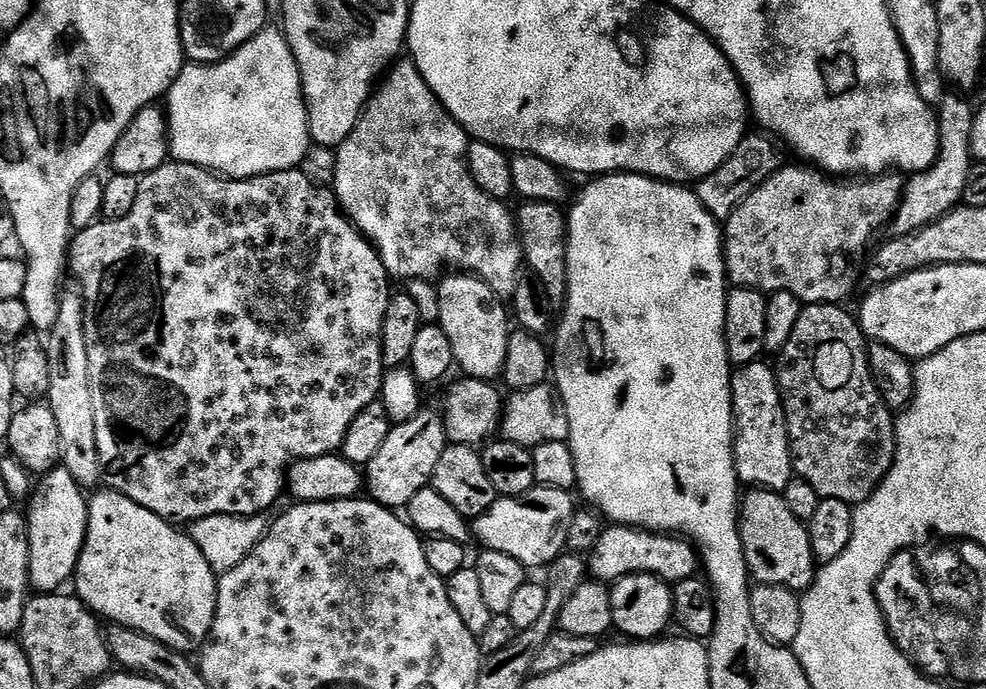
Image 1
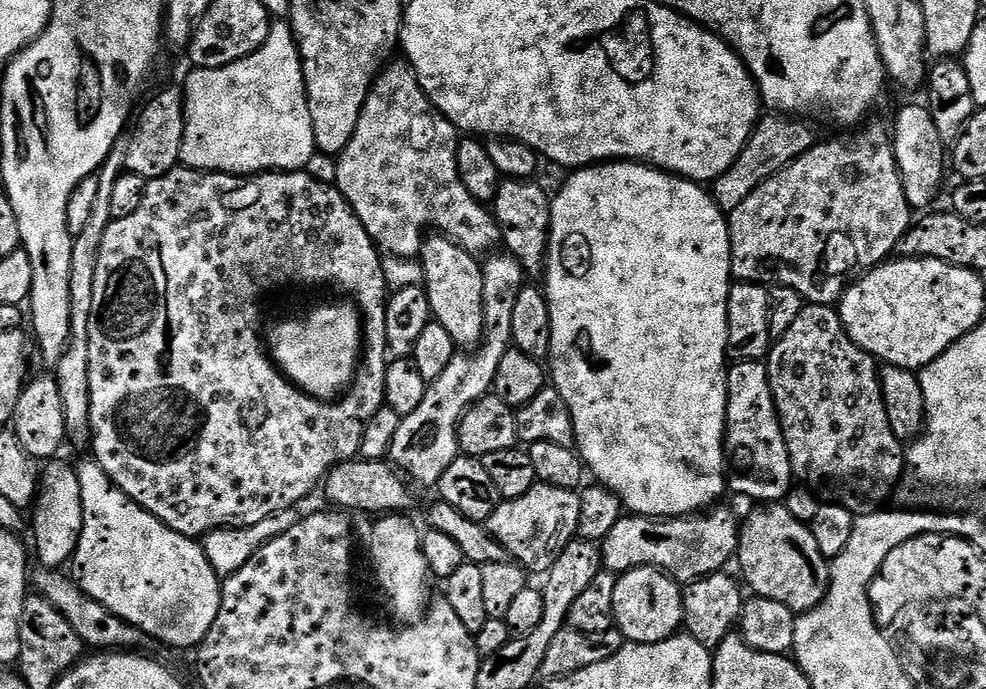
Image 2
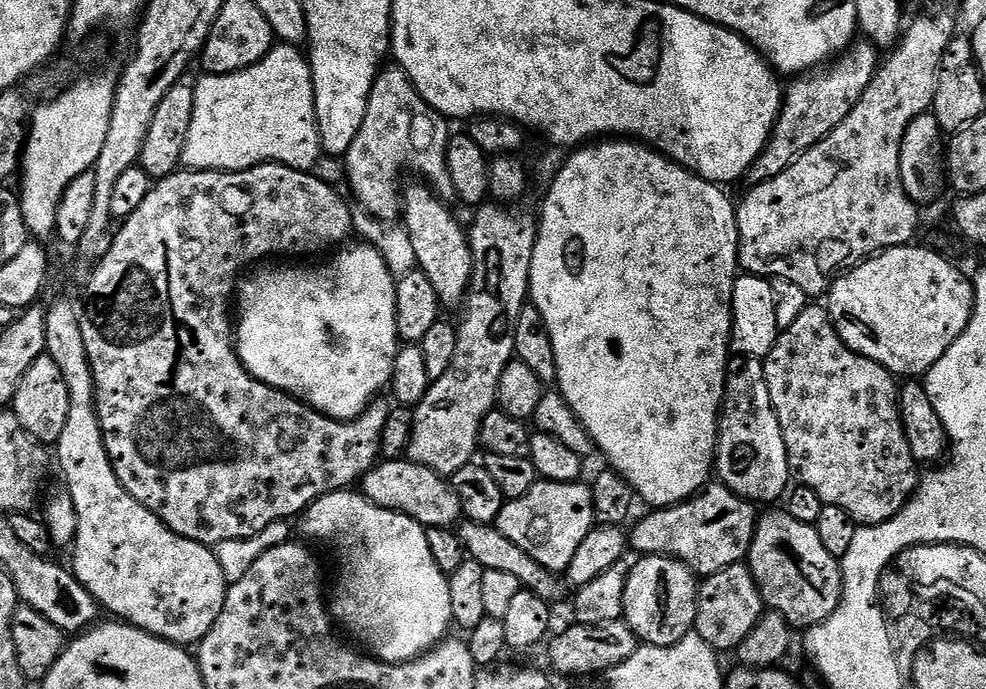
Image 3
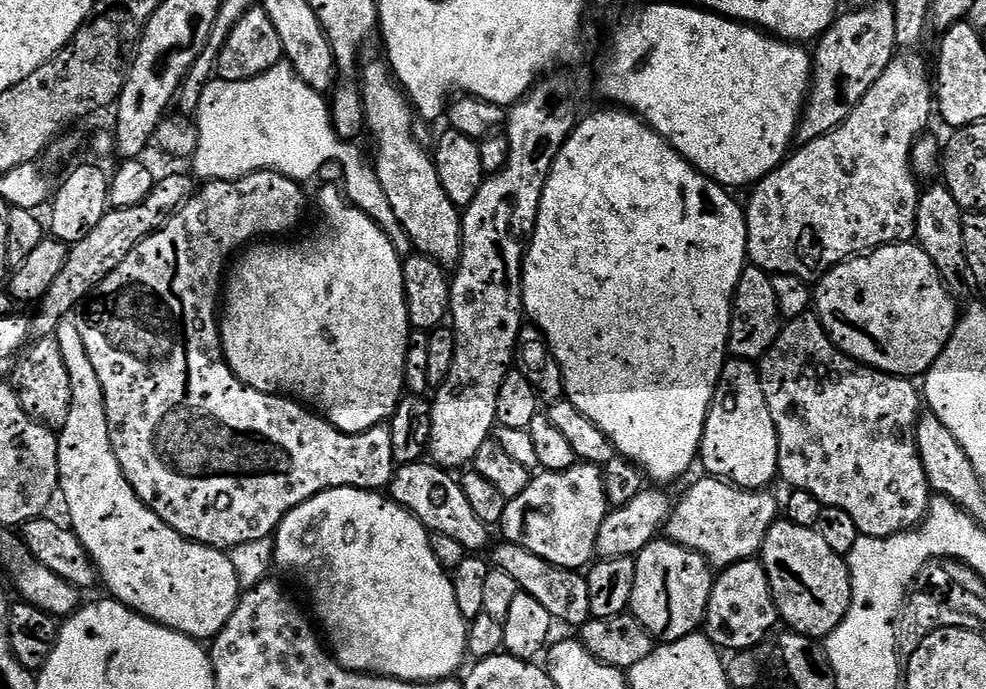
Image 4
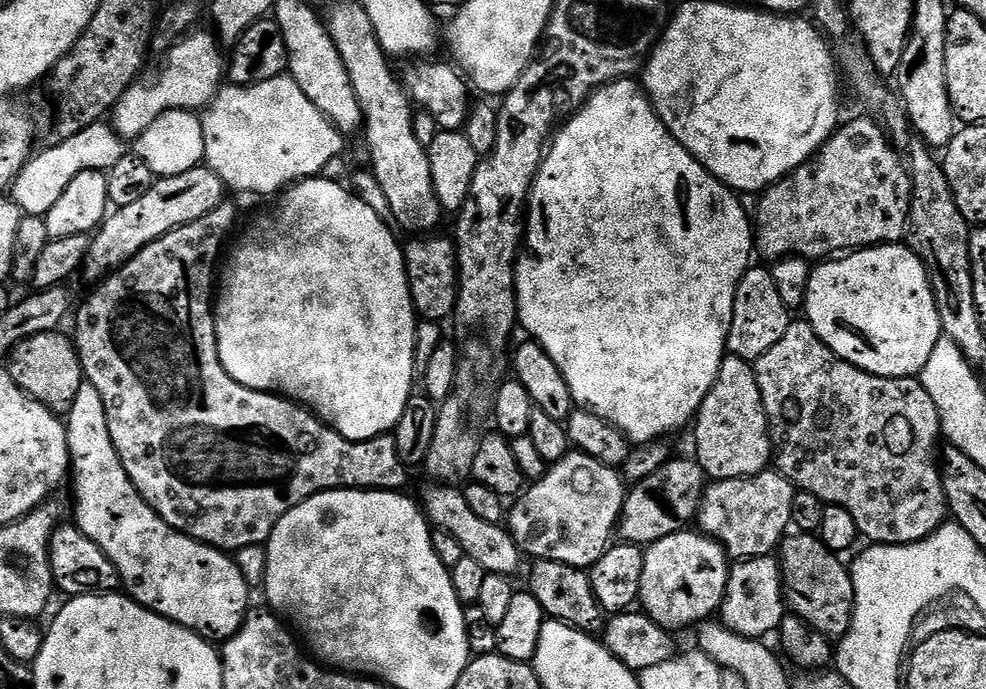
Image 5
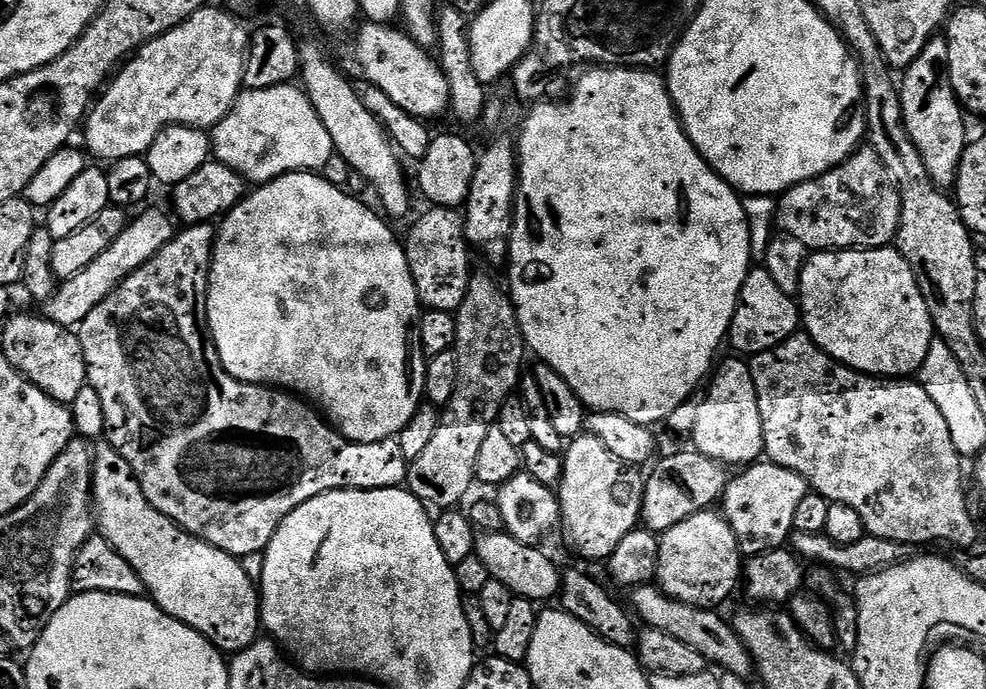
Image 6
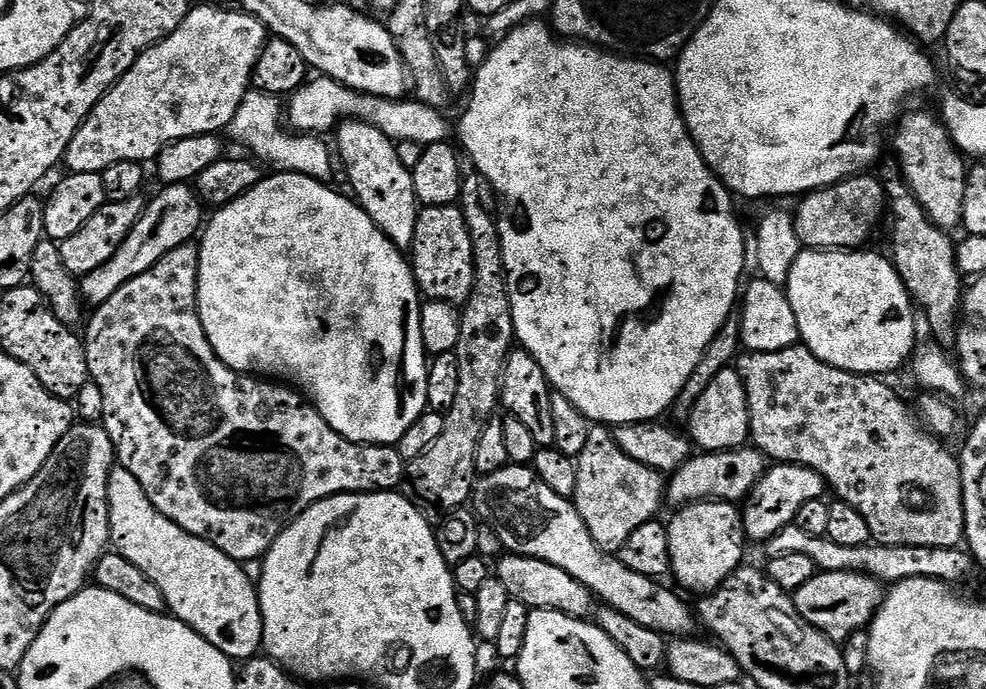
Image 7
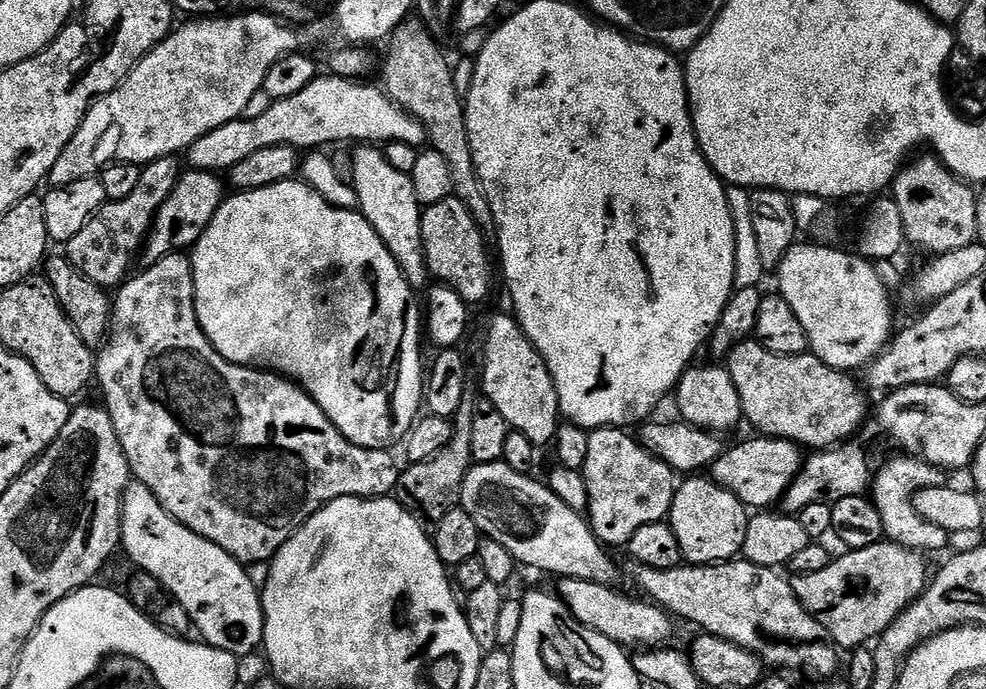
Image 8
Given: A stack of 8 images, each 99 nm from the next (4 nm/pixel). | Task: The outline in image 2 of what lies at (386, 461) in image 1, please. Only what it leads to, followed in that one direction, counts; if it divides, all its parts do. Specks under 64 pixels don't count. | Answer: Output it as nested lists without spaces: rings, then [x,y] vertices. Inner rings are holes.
[[[511,254],[496,255],[489,255],[482,264],[483,340],[477,347],[457,354],[450,366],[442,370],[442,375],[428,385],[426,398],[422,398],[422,406],[418,406],[414,414],[403,417],[398,426],[398,434],[394,434],[394,442],[388,451],[391,463],[395,464],[409,481],[417,485],[439,485],[442,474],[446,474],[450,467],[450,462],[454,462],[456,457],[461,455],[458,442],[460,419],[482,397],[492,392],[492,383],[498,374],[498,362],[502,362],[509,348],[513,347],[510,325],[518,294],[526,283],[526,273],[524,267]]]

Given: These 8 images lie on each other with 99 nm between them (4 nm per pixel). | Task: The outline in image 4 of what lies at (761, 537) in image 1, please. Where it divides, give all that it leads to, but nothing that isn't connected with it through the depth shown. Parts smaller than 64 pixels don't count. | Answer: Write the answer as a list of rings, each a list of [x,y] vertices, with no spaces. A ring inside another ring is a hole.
[[[777,518],[766,534],[758,559],[770,578],[770,590],[776,603],[779,619],[783,623],[785,620],[788,623],[785,625],[791,631],[820,642],[846,618],[852,601],[852,579],[848,573],[847,559],[834,554],[834,550],[830,550],[830,545],[823,540],[822,534],[818,534],[815,528],[798,526],[787,518]]]

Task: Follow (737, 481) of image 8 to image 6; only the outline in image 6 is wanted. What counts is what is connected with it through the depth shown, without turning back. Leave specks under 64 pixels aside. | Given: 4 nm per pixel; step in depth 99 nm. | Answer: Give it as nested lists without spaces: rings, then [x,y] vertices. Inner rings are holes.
[[[695,450],[657,459],[652,470],[652,473],[647,473],[644,482],[640,518],[643,527],[657,534],[678,526],[678,522],[686,522],[686,518],[694,514],[709,511],[715,505],[712,503],[715,500],[717,503],[723,497],[730,479],[729,469],[725,465],[718,464]]]

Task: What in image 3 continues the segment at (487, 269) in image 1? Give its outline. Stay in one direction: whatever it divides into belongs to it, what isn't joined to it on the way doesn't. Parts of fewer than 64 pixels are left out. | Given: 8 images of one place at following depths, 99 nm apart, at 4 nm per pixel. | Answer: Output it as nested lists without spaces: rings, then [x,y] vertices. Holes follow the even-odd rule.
[[[392,62],[387,66],[381,67],[380,72],[376,75],[374,86],[370,90],[370,102],[366,102],[366,118],[362,118],[362,130],[358,130],[358,138],[354,138],[354,143],[350,145],[350,150],[342,158],[344,161],[347,187],[352,187],[353,194],[360,199],[360,201],[358,201],[359,207],[362,207],[367,210],[367,212],[373,213],[385,220],[395,221],[402,212],[402,183],[400,184],[400,179],[403,178],[404,171],[417,172],[417,174],[420,175],[417,177],[419,177],[421,181],[427,182],[437,196],[441,198],[455,197],[456,191],[450,182],[450,170],[446,166],[446,150],[448,149],[448,142],[450,139],[450,131],[448,132],[448,127],[450,127],[449,121],[443,114],[441,114],[441,112],[435,112],[435,110],[421,98],[418,94],[418,90],[410,82],[410,78],[404,73],[403,68],[401,68],[399,64]]]

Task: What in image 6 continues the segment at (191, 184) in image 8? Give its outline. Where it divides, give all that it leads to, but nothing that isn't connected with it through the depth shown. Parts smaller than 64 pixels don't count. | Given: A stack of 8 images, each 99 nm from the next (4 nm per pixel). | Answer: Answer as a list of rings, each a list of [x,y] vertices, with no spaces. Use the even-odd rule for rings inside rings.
[[[152,208],[149,212],[142,213],[137,220],[135,217],[128,227],[122,230],[122,234],[114,238],[114,243],[105,250],[102,258],[94,258],[94,262],[90,262],[90,266],[86,266],[82,274],[74,274],[74,278],[63,281],[57,287],[56,293],[43,301],[43,315],[58,322],[58,326],[75,329],[84,321],[86,314],[90,314],[90,310],[98,306],[98,302],[102,302],[122,281],[130,278],[134,270],[150,262],[150,258],[154,258],[154,254],[158,254],[162,246],[170,243],[177,231],[178,224],[171,211],[163,212],[160,208]]]

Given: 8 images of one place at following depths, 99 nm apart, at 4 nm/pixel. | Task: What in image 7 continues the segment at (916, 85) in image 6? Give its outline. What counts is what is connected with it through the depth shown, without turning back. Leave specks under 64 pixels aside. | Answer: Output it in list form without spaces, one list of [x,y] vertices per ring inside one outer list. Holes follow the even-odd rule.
[[[905,111],[895,125],[895,159],[900,166],[900,173],[908,183],[908,191],[918,202],[933,222],[945,230],[959,229],[964,223],[966,206],[966,186],[968,185],[969,161],[957,148],[952,135],[948,132],[943,119],[932,112]]]

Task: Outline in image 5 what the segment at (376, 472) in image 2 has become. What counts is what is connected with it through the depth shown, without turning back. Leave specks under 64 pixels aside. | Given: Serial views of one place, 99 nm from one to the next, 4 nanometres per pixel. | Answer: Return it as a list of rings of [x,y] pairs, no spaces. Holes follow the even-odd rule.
[[[435,482],[429,483],[427,486],[429,488],[424,492],[422,511],[429,525],[432,528],[441,528],[454,534],[454,538],[458,538],[458,543],[462,545],[464,554],[474,558],[474,562],[480,563],[482,570],[486,570],[488,574],[515,577],[515,572],[519,570],[520,563],[526,560],[526,556],[514,542],[507,527],[504,524],[485,522],[484,519],[478,518],[478,514],[474,514],[474,510],[470,510],[470,505],[466,503],[463,491],[459,487]]]

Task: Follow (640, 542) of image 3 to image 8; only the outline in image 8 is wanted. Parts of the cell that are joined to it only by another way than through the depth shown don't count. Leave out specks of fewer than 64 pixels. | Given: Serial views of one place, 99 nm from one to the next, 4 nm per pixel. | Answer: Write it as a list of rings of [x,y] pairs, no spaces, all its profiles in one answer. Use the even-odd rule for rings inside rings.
[[[845,442],[827,450],[816,450],[812,456],[800,465],[800,472],[792,480],[791,486],[784,492],[782,508],[785,513],[798,514],[814,502],[834,505],[847,496],[862,496],[869,491],[874,472],[868,469],[868,456],[856,445],[856,442]]]

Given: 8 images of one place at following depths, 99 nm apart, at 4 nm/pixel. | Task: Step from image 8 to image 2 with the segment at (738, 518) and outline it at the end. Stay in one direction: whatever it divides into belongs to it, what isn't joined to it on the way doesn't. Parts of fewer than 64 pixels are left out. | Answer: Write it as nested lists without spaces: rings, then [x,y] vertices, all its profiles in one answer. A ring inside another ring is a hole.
[[[635,568],[617,575],[614,586],[615,628],[625,641],[653,644],[668,640],[681,631],[684,623],[684,590],[659,568]]]

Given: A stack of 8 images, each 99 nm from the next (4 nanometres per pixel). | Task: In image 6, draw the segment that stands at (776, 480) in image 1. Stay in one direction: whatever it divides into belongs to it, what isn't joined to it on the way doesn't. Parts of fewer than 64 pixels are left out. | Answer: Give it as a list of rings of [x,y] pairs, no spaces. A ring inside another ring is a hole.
[[[744,358],[732,359],[736,360],[728,360],[721,368],[719,365],[715,369],[711,377],[712,385],[710,380],[708,393],[700,400],[691,447],[718,464],[747,466],[757,463],[764,456],[762,414],[758,414],[758,394],[754,390],[749,361]]]

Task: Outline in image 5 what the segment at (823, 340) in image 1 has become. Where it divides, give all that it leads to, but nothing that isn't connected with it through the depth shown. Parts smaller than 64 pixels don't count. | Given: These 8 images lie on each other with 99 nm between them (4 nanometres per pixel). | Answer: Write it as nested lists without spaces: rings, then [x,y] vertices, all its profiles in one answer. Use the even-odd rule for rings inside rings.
[[[804,318],[793,319],[786,334],[782,334],[782,339],[772,349],[766,350],[766,354],[762,354],[762,358],[755,360],[754,367],[758,390],[762,390],[762,402],[768,419],[768,436],[772,439],[775,471],[782,473],[791,484],[796,485],[799,491],[818,494],[818,498],[822,498],[822,502],[826,506],[833,504],[842,506],[842,510],[850,510],[861,537],[865,541],[868,539],[868,542],[872,544],[913,544],[919,540],[925,540],[930,534],[934,534],[934,530],[938,530],[945,524],[950,513],[938,463],[938,449],[942,444],[940,415],[934,398],[930,398],[930,394],[926,394],[919,379],[895,380],[885,376],[872,376],[866,370],[838,358],[838,354],[834,354],[834,350],[830,350],[830,346],[826,346],[826,342],[822,342],[822,338],[818,338],[818,334]]]

